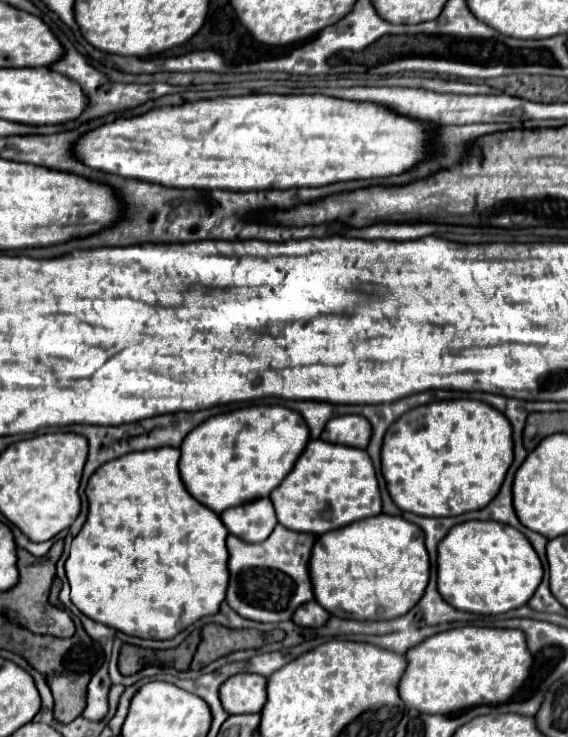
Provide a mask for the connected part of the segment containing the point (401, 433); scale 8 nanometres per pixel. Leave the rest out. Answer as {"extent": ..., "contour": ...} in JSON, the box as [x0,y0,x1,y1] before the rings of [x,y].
{"extent":[382,398,512,516],"contour":[[[464,398],[432,402],[406,412],[388,428],[382,444],[382,474],[394,504],[420,516],[460,516],[484,508],[498,494],[512,460],[512,428],[506,416],[484,402]]]}

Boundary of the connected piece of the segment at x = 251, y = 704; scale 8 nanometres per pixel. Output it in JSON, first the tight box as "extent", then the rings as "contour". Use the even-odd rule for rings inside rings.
{"extent":[220,674,268,714],"contour":[[[236,674],[220,688],[220,700],[228,714],[260,712],[266,704],[268,680],[260,674]]]}

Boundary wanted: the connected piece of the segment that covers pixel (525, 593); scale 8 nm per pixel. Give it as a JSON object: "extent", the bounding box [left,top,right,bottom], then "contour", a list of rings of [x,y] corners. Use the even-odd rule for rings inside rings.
{"extent":[438,520,544,616],"contour":[[[470,520],[456,524],[438,546],[438,592],[450,606],[458,610],[494,616],[520,608],[532,598],[532,594],[542,582],[542,576],[544,576],[542,562],[534,552],[532,544],[526,540],[526,536],[522,536],[522,532],[506,524],[498,524],[496,520],[486,520],[486,522]]]}

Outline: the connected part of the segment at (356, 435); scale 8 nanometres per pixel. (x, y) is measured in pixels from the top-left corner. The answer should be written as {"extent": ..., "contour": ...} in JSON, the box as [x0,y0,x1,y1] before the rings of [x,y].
{"extent":[322,414,370,448],"contour":[[[348,414],[348,416],[336,416],[332,418],[324,432],[322,440],[332,442],[332,444],[344,444],[344,446],[354,446],[354,448],[366,448],[370,442],[370,422],[364,416],[358,414]]]}

